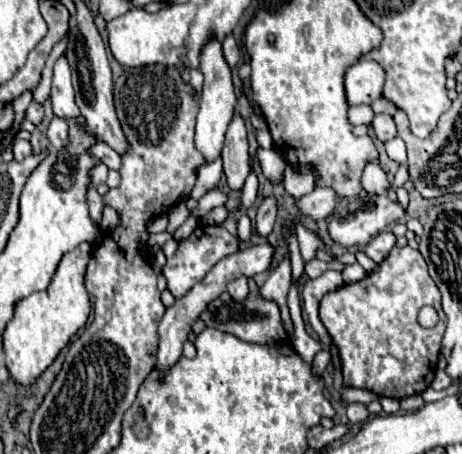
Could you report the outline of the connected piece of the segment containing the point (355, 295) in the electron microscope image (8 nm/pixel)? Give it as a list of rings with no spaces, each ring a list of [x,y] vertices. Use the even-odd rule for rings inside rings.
[[[394,246],[386,260],[380,264],[380,268],[368,274],[368,278],[326,294],[320,304],[320,318],[338,348],[344,372],[344,386],[366,388],[378,396],[402,400],[414,394],[422,394],[432,384],[440,354],[440,342],[446,328],[446,316],[440,306],[440,292],[434,280],[428,276],[428,266],[418,250],[412,250],[410,246]],[[424,304],[436,308],[440,316],[440,322],[434,328],[422,328],[416,322],[416,314]]]

